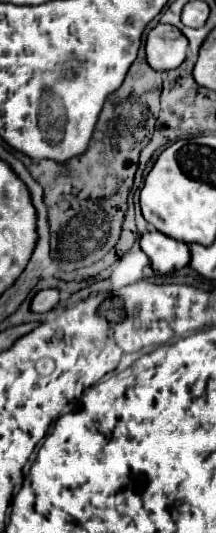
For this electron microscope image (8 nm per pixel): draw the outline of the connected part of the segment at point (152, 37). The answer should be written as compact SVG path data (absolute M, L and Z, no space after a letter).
M158 23L146 37L146 59L156 71L170 71L180 67L186 59L188 41L174 25Z

